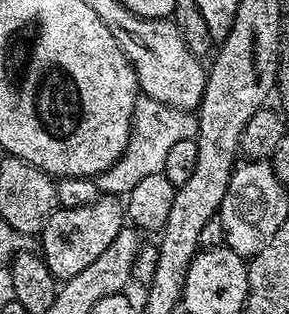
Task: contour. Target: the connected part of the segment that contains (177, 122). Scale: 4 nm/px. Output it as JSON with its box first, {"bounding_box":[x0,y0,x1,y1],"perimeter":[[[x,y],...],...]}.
{"bounding_box":[95,94,198,196],"perimeter":[[[140,94],[134,101],[129,142],[125,152],[118,158],[116,165],[95,175],[99,193],[106,196],[124,196],[130,193],[145,177],[162,173],[165,157],[173,145],[181,140],[195,139],[197,134],[198,119],[193,113],[160,104],[159,101]]]}

